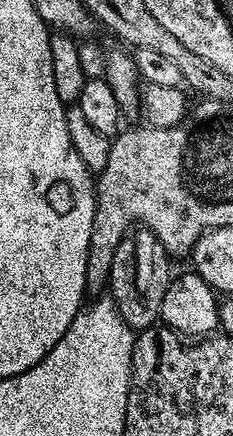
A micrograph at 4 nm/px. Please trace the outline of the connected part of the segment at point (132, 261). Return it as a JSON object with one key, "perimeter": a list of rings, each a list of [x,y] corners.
{"perimeter":[[[139,226],[124,236],[113,254],[113,266],[109,281],[109,296],[114,300],[121,318],[133,330],[152,327],[159,320],[161,302],[165,302],[165,290],[173,279],[172,261],[155,234]]]}

